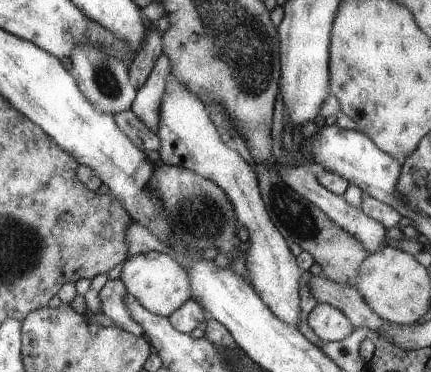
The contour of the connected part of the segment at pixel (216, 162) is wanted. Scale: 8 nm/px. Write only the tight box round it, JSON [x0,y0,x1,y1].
[156,74,302,326]

